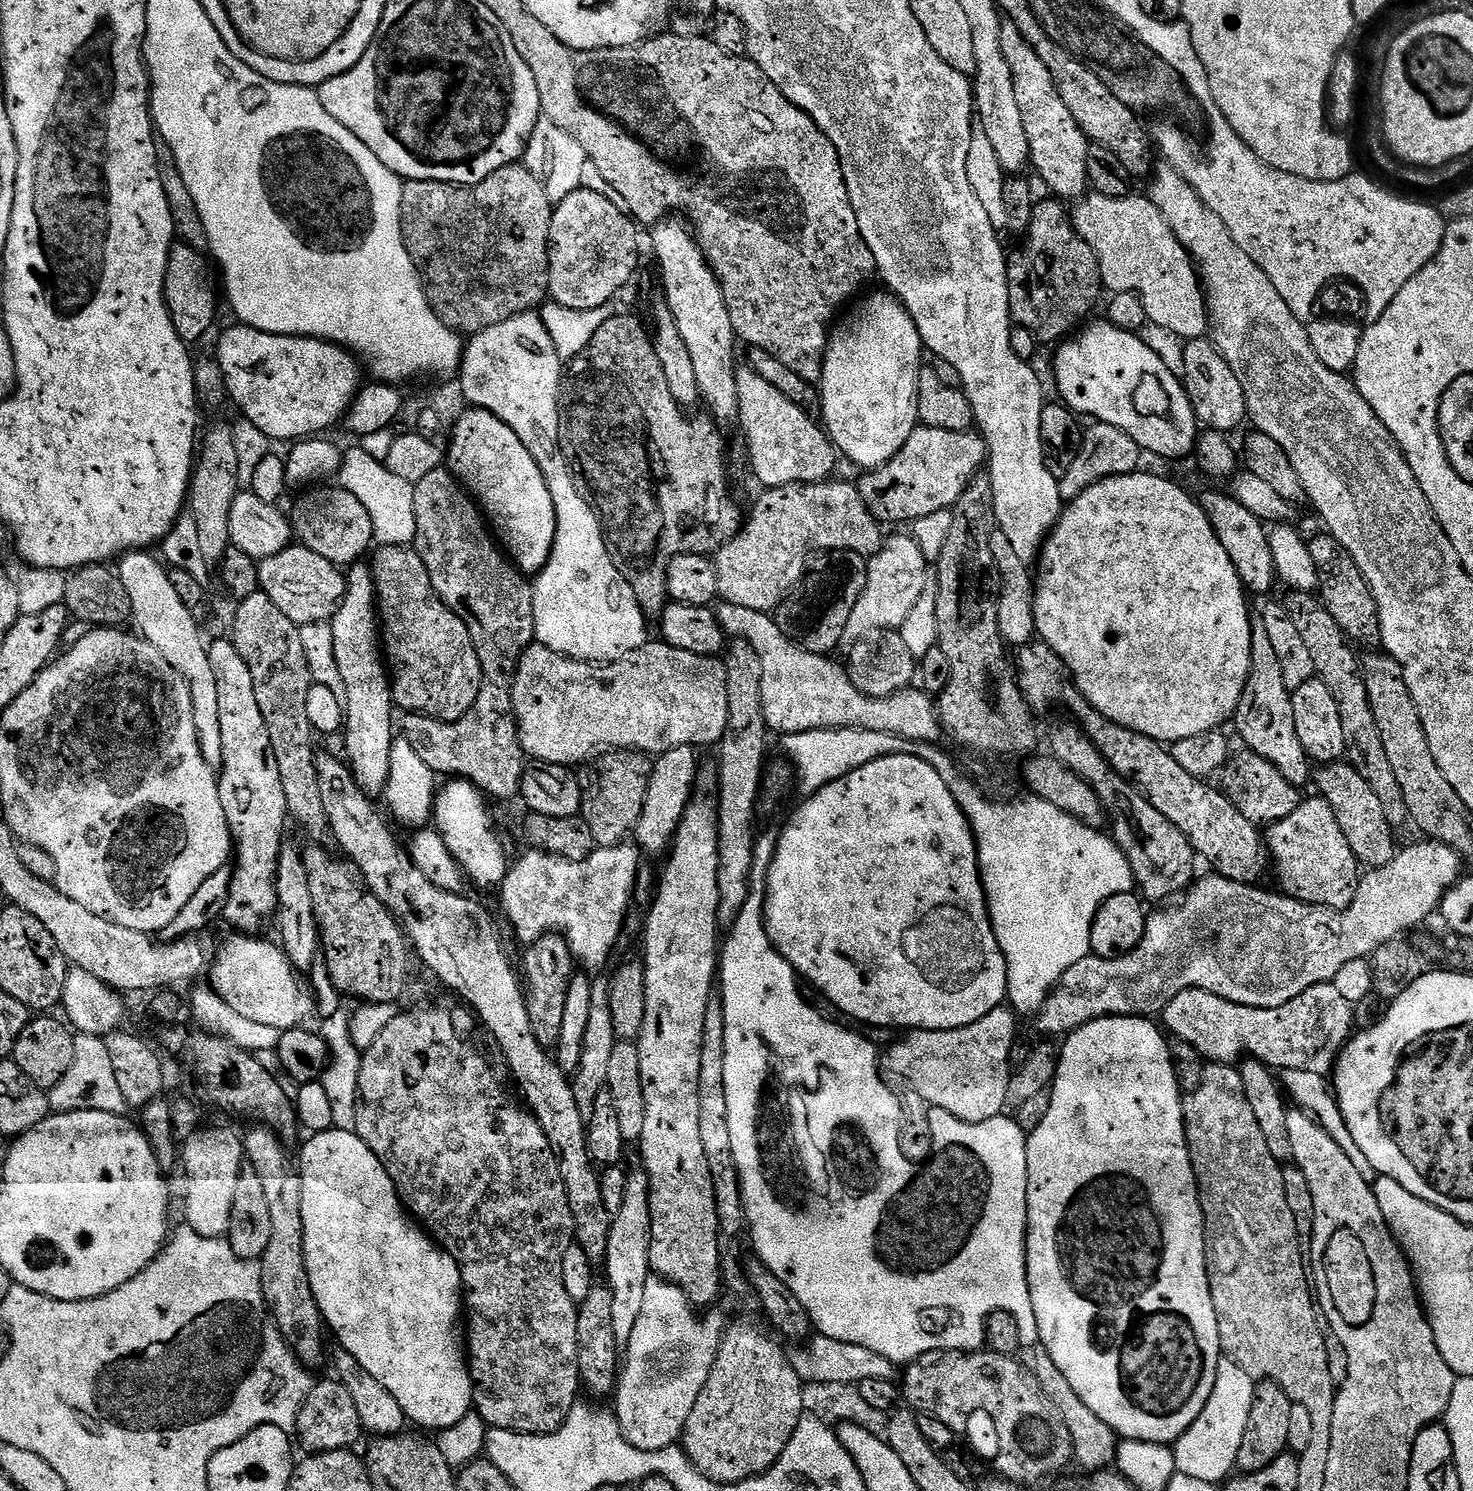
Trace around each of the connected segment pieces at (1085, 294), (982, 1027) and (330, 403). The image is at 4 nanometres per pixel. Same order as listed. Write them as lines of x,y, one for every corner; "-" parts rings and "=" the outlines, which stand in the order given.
1041,199
1032,210
1032,224
1026,233
1028,241
1025,242
1024,249
1014,253
1013,256
1011,253
1007,257
1008,289
1010,290
1010,314
1013,325
1033,332
1041,345
1052,343
1055,345
1089,319
1087,316
1091,314
1092,307
1100,300
1102,285
1098,258
1094,250
1090,250
1087,242
1073,228
1072,221
1069,219
1069,209
1059,199
1047,199
=
1001,1006
990,1010
986,1018
978,1018
978,1022
958,1030
912,1030
901,1035
904,1037
885,1056
883,1053
882,1060
887,1071
889,1068
894,1075
906,1080
932,1108
942,1108
967,1124
986,1122
1008,1108
1006,1090
1013,1074
1008,1063
1012,1060
1012,1043
1016,1040
1016,1019
1017,1013
1011,1007
=
239,322
233,323
233,328
228,328
220,336
220,345
214,352
214,359
219,362
220,369
224,375
224,386
230,400
233,400
238,407
241,408
243,419
254,422
254,426
258,426
258,430
262,430
262,434
268,436
269,441
288,440
287,442
299,442
305,438
315,437
317,434
324,434
331,424
341,423
342,417
347,413
348,407
352,405
352,401
356,398
356,393
362,387
362,379
360,380
360,368
362,372
362,364
359,359
349,349
340,347
339,344
331,344
329,340
315,340
309,336
279,336
278,334
270,334
263,332
257,328
251,328
248,324

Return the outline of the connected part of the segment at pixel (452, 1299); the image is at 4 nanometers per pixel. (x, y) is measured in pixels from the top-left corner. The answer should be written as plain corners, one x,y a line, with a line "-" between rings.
333,1127
328,1132
317,1132
307,1137
304,1149
298,1156
298,1171
302,1186
302,1230
304,1231
304,1253
306,1254
306,1274
310,1274
310,1290
314,1290
314,1298
318,1302
320,1315
324,1323
336,1335
339,1347
343,1351
354,1354
358,1363
366,1374
378,1378
394,1398
398,1398
398,1406
402,1406
405,1417
424,1428
441,1430
454,1426
463,1416
473,1411
472,1402
472,1375
468,1372
466,1348
462,1343
462,1285
460,1282
460,1268
454,1262
450,1253
439,1247
435,1240
409,1213
400,1202
394,1182
390,1174
382,1166
382,1162
362,1142
362,1138
355,1132
343,1132

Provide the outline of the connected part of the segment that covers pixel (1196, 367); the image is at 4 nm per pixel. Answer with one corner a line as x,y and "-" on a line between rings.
1211,339
1189,340
1183,347
1182,383
1188,391
1188,397
1194,406
1197,420
1205,429
1232,434
1232,431
1243,420
1249,419
1246,394
1242,382
1238,382
1238,374
1234,374
1234,370
1230,370
1230,362
1226,362
1226,358
1222,358
1222,354

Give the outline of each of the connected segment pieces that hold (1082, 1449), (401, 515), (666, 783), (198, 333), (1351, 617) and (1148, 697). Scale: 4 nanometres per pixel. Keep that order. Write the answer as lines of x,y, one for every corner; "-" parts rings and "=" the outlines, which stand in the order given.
1039,1343
1033,1348
1023,1349
1022,1363
1028,1371
1034,1374
1034,1378
1038,1382
1038,1386
1042,1386
1046,1398
1050,1398
1050,1402
1054,1402
1054,1410
1058,1410
1058,1414
1062,1414
1062,1422
1066,1422
1066,1426
1070,1430
1075,1463
1077,1465
1080,1463
1085,1468
1085,1473
1088,1474
1111,1469
1116,1463
1116,1445
1118,1443
1116,1432
1110,1430
1110,1426
1106,1426
1106,1422
1102,1422
1102,1418
1098,1418
1098,1414
1094,1414
1094,1410
1090,1410
1086,1406
1086,1402
1082,1402
1082,1398
1078,1398
1078,1394
1074,1394
1074,1386
1070,1386
1070,1382
1066,1382
1066,1374
1062,1374
1062,1370
1058,1370
1058,1366
1054,1366
1054,1358
1050,1358
1050,1354
1043,1344
=
356,446
343,453
338,473
339,487
350,490
362,506
366,506
370,514
370,522
374,522
375,543
383,546
411,545
416,539
416,511
414,510
414,486
398,478
398,474
390,474
383,460
374,458
363,446
=
678,746
674,750
659,753
652,760
650,786
646,786
646,802
642,806
642,818
638,818
638,826
634,840
645,853
667,853
676,839
682,818
697,791
696,777
699,776
702,761
696,757
697,749
692,746
=
183,242
177,243
168,256
164,297
170,310
170,318
174,322
174,330
178,330
184,343
189,346
195,346
215,326
220,300
222,304
222,296
218,291
218,276
214,268
212,273
211,267
213,268
213,265
203,251
=
1331,534
1311,537
1308,540
1310,558
1314,558
1314,570
1318,570
1320,583
1318,595
1324,605
1334,614
1334,622
1344,631
1353,645
1364,650
1372,650
1380,644
1380,619
1378,618
1378,602
1374,602
1374,594
1362,574
1358,570
1358,562
=
1144,471
1106,478
1090,486
1090,490
1078,494
1078,498
1071,500
1061,511
1059,522
1048,533
1040,549
1038,571
1034,576
1034,618
1036,636
1048,644
1054,654
1058,654
1085,702
1098,710
1098,714
1110,718
1110,722
1118,722
1118,726
1126,726
1138,734
1146,734
1146,738
1171,746
1182,738
1195,738
1197,734
1223,729
1223,724
1235,717
1250,674
1253,617
1248,616
1249,597
1244,583
1238,578
1238,570
1234,570
1234,562
1230,562
1230,554
1226,554
1222,542
1218,542
1218,534
1214,526
1210,526
1210,518
1206,518
1199,499
1191,496
1186,489
1179,488
1174,481
1164,476
1151,476

